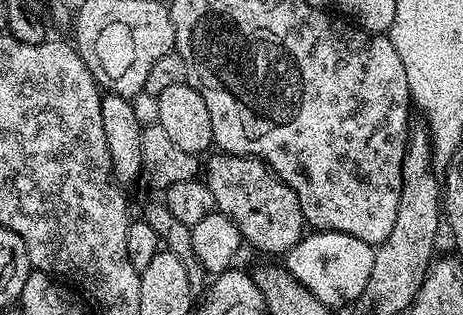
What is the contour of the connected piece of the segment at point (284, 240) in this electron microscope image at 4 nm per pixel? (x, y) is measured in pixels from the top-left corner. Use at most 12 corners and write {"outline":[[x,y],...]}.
{"outline":[[218,152],[204,164],[215,209],[249,247],[285,254],[304,221],[263,160]]}

